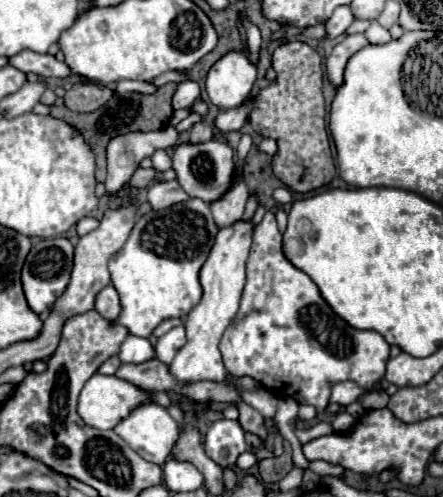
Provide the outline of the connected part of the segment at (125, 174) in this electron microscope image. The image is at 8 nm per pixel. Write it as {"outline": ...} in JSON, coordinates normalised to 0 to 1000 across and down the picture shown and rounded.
{"outline":[[[393,254],[361,266],[298,266],[289,274],[262,274],[244,290],[244,354],[239,390],[266,386],[312,338],[321,318],[343,314],[352,302],[375,302],[402,290],[402,262]]]}

